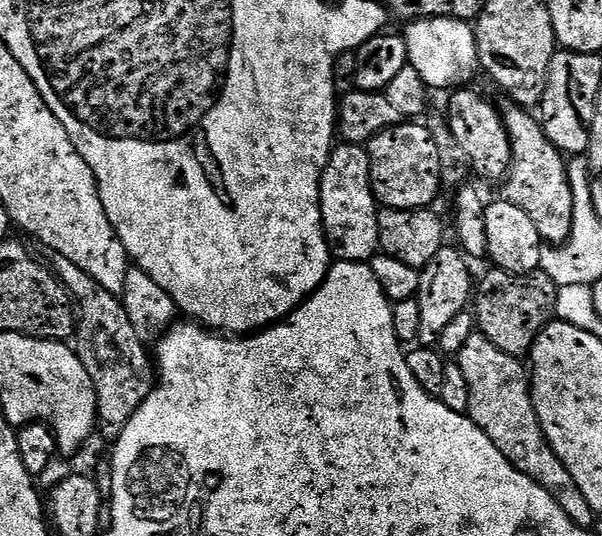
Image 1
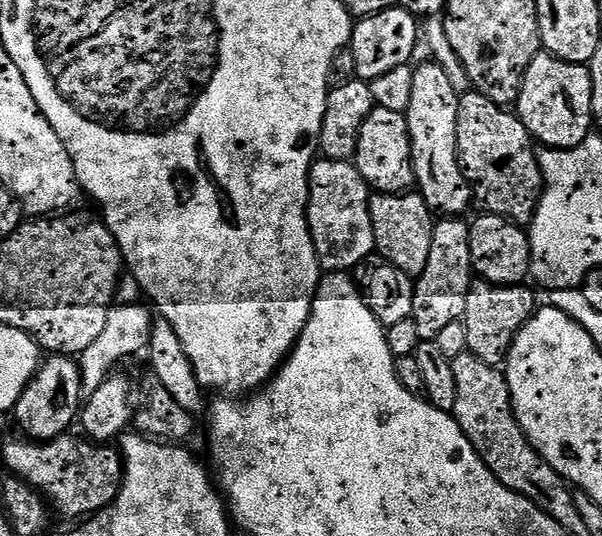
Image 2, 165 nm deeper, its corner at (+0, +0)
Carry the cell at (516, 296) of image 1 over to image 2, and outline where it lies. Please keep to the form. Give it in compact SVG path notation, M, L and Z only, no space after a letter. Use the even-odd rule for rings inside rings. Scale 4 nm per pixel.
M476 282L468 297L468 309L463 322L467 329L468 349L487 364L503 365L512 349L512 343L522 326L536 313L538 301L534 293L524 284L489 284Z

